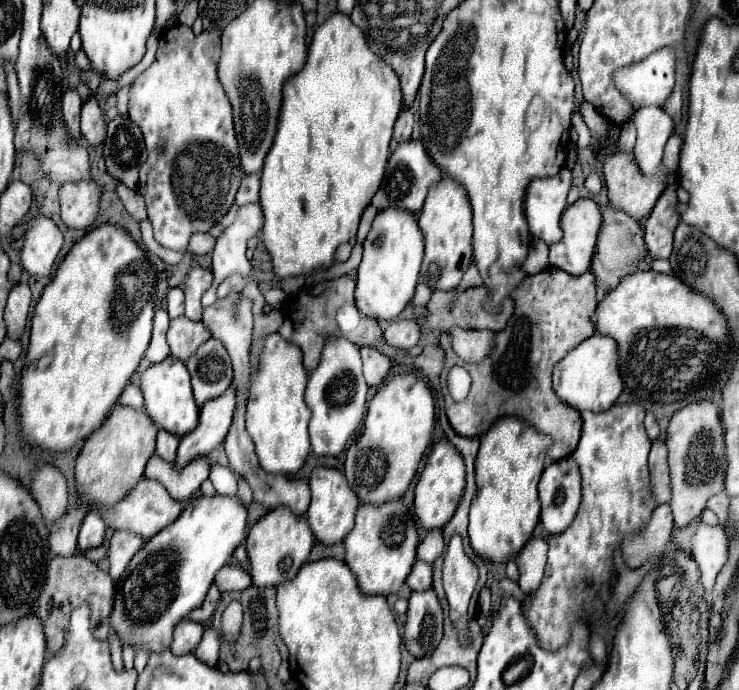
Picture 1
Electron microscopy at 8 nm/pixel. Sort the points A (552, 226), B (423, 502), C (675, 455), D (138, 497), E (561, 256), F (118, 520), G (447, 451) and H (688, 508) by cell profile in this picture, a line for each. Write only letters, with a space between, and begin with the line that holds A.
A
B G
C H
D F
E

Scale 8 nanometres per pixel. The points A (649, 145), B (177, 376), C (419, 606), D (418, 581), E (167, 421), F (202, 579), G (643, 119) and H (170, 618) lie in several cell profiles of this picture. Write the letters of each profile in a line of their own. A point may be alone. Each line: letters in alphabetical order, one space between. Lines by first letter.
A G
B E
C
D
F H

